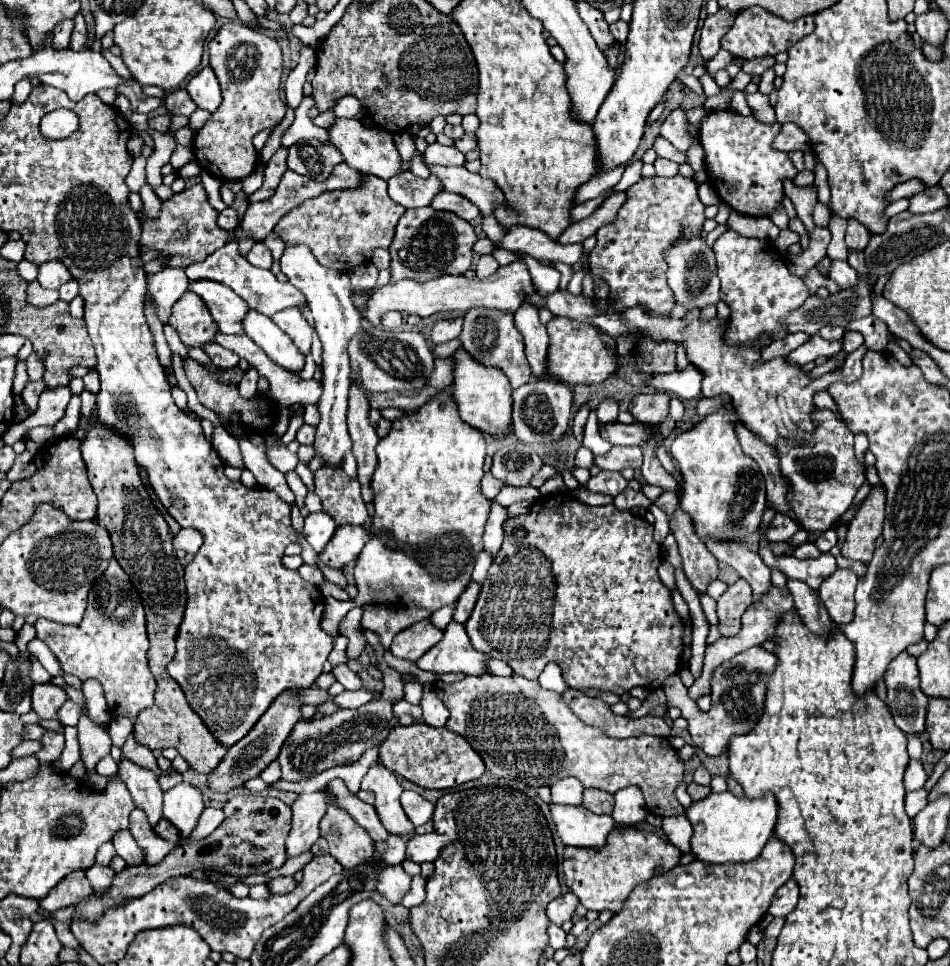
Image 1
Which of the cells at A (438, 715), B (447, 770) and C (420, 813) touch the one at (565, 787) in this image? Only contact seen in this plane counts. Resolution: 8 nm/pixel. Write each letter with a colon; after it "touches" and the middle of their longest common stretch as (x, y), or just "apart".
A: apart
B: apart
C: apart

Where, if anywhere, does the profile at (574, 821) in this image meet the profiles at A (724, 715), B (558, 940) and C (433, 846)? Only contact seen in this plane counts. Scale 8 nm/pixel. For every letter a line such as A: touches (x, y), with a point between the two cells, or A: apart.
A: apart
B: apart
C: apart

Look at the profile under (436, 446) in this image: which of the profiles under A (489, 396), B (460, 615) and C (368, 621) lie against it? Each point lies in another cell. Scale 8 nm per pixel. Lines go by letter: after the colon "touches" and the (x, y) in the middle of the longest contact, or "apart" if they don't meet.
A: touches (462, 418)
B: touches (462, 592)
C: touches (400, 605)

